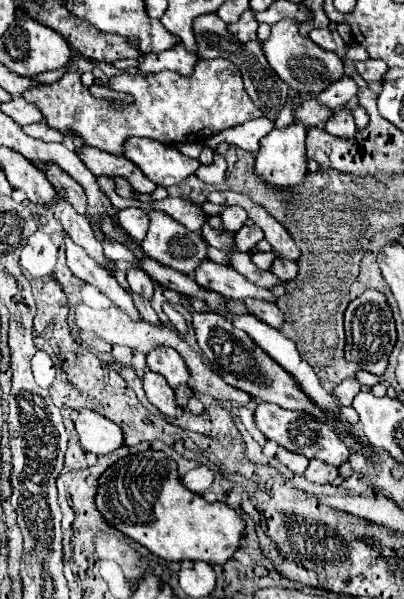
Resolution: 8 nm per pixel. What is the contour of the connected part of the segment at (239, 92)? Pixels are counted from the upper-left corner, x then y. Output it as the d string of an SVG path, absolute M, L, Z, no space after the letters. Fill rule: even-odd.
M198 60L190 76L178 76L166 70L150 76L122 74L110 78L108 88L130 94L132 102L116 98L96 100L88 88L82 86L78 72L66 72L50 86L28 88L22 98L40 108L50 128L68 130L80 136L84 144L116 156L122 156L124 142L132 136L152 138L162 144L194 140L202 144L212 134L262 116L246 94L242 76L230 60Z

